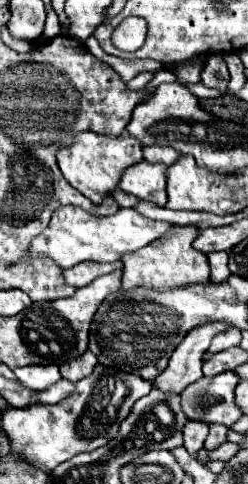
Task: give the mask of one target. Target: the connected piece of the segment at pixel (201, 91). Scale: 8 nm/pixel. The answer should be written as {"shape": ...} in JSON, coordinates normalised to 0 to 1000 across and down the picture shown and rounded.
{"shape":[[[810,169],[802,174],[778,174],[778,178],[762,178],[770,186],[778,186],[778,194],[794,198],[794,202],[875,202],[875,198],[891,198],[895,192],[883,186],[859,186],[859,182],[835,182],[835,178],[819,178]]]}

